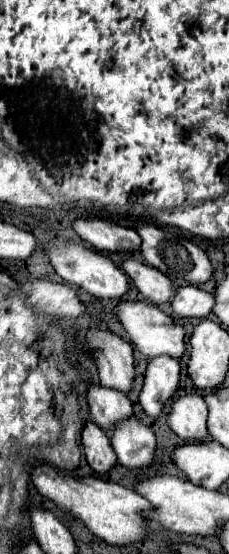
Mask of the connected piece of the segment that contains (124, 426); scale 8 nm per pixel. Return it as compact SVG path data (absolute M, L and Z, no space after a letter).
M138 418L120 422L112 432L112 448L118 456L118 464L128 470L140 470L152 464L156 454L156 436L152 428Z

